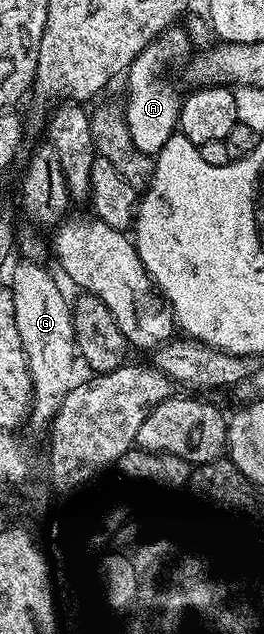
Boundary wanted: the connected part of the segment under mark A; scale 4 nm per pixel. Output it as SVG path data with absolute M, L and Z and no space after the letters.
M173 25L153 40L127 69L128 97L124 100L125 122L128 123L128 133L136 149L150 156L156 155L177 130L181 109L180 93L177 93L175 87L164 77L166 63L185 60L191 52L189 49L190 39L187 33L180 25Z

